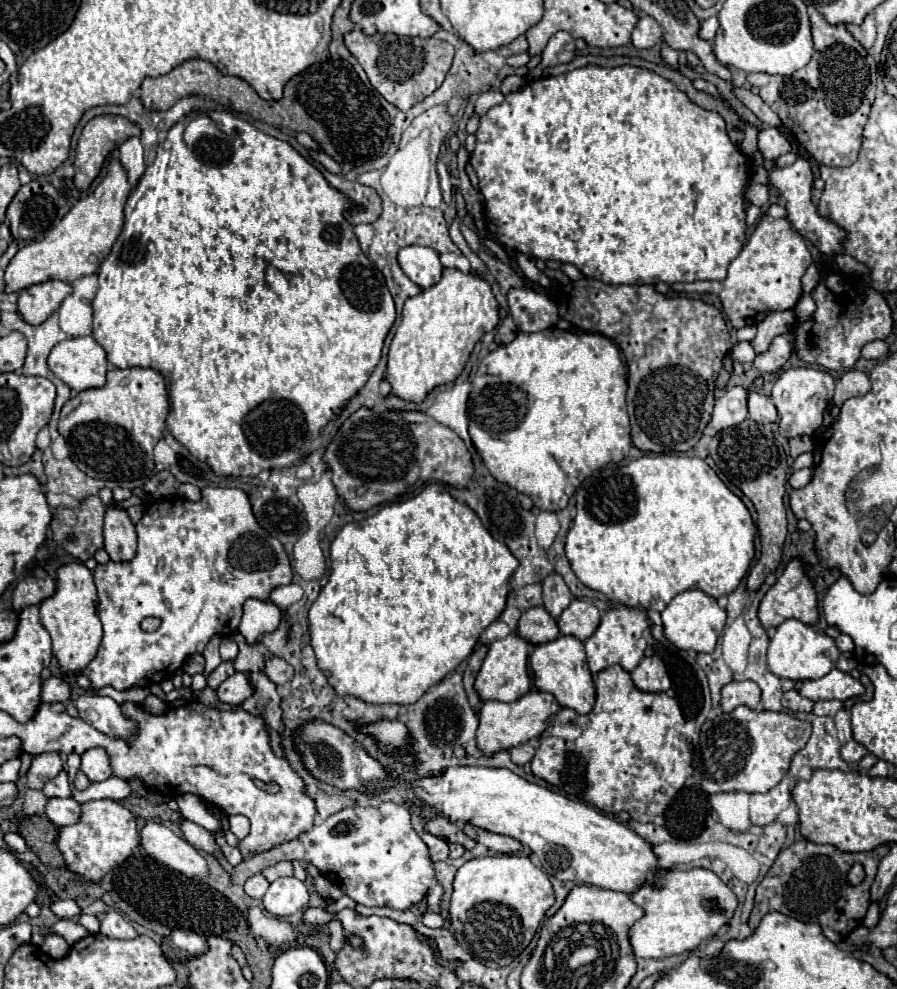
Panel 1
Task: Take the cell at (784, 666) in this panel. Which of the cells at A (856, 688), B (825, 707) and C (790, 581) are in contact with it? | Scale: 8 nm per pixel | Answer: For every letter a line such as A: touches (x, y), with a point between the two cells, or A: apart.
A: touches (818, 677)
B: apart
C: touches (796, 619)

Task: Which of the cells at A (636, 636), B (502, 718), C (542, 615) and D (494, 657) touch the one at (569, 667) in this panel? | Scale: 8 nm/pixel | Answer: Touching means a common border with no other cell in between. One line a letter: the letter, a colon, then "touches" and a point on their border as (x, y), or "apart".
A: touches (586, 660)
B: touches (550, 693)
C: touches (546, 642)
D: touches (528, 667)

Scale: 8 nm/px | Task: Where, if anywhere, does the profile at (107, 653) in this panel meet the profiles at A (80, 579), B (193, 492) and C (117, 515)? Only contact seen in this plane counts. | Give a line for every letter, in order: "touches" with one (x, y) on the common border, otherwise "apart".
A: touches (100, 621)
B: touches (190, 499)
C: touches (136, 549)

